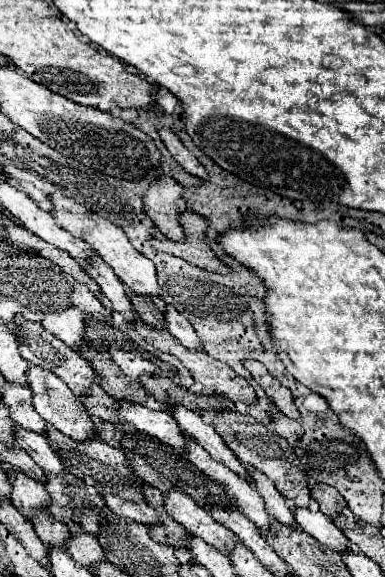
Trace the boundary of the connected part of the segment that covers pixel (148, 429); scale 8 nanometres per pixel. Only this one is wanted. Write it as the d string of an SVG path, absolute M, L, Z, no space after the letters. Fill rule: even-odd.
M118 401L118 415L122 421L134 425L138 431L156 437L160 441L172 441L172 433L180 431L178 425L174 425L172 417L166 411L150 411L144 405L138 403L126 403Z

